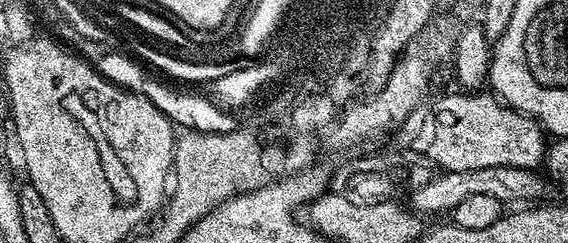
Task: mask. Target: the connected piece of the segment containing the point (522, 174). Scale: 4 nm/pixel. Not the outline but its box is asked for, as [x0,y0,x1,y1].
[408,166,547,218]

